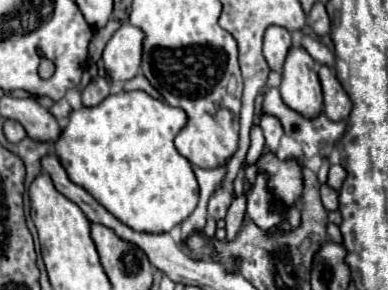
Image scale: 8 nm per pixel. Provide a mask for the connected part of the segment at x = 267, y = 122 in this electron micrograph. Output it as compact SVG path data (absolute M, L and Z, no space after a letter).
M262 115L260 127L262 127L264 137L266 137L266 149L274 149L274 153L276 153L278 151L280 137L282 137L282 125L278 123L278 119L268 117L268 115Z

